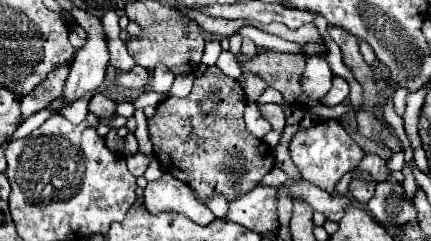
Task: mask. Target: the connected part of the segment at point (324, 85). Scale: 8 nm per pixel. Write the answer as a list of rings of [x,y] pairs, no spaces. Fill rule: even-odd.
[[[308,55],[306,57],[306,71],[302,75],[302,89],[312,99],[322,99],[330,85],[332,85],[332,71],[324,57]]]

